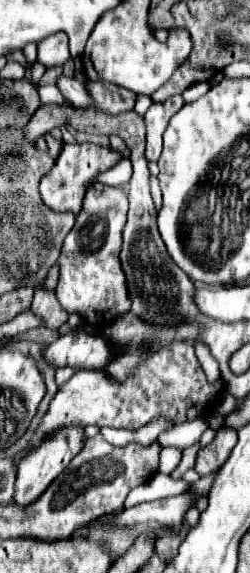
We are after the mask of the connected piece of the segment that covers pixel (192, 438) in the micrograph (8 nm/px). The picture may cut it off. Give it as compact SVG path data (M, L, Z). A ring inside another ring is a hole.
M199 418L178 424L172 429L164 431L158 436L157 441L162 448L174 446L184 449L198 442L207 428L208 424L204 418Z

